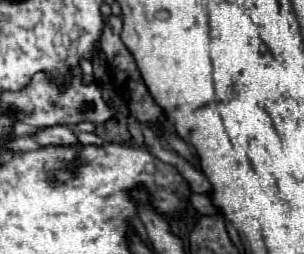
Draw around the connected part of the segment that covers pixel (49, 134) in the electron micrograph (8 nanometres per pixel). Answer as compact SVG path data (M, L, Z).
M55 125L55 127L39 129L33 135L33 139L39 141L41 145L59 145L59 147L71 147L71 145L79 143L75 131L71 127L67 127L67 125Z

